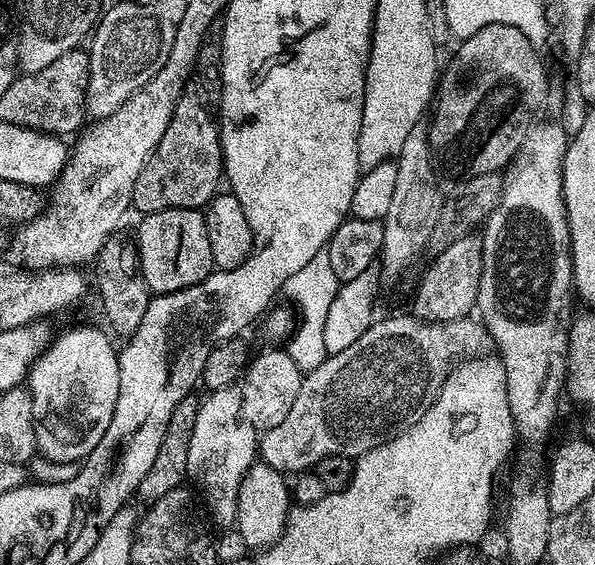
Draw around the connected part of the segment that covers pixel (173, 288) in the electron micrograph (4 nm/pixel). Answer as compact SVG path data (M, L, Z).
M168 208L142 215L140 219L141 225L138 226L135 237L137 258L141 262L141 277L147 282L150 293L178 292L187 286L203 282L214 271L204 211L195 208Z

